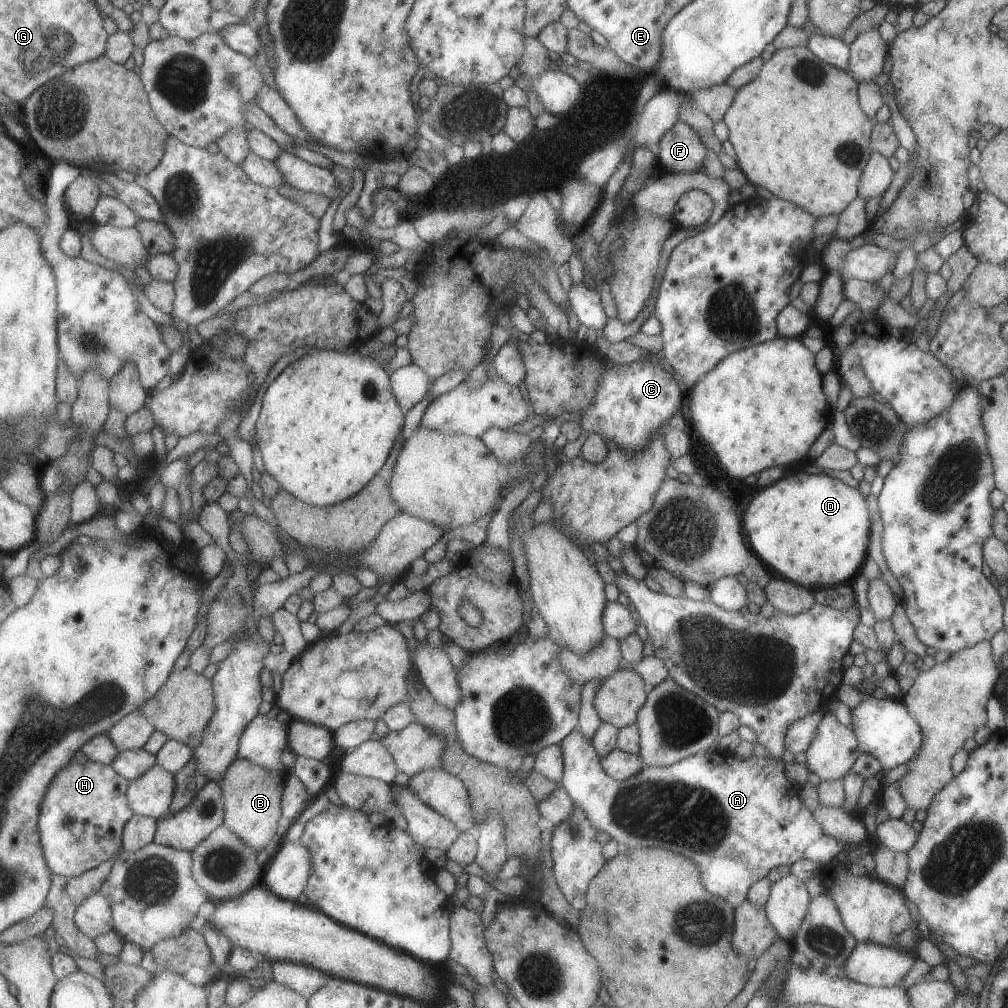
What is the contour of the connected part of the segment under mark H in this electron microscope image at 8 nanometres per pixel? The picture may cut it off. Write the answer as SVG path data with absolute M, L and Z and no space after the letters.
M91 759L84 764L72 761L55 776L40 816L44 853L54 874L81 876L122 851L124 830L136 814L127 798L130 784L113 765Z

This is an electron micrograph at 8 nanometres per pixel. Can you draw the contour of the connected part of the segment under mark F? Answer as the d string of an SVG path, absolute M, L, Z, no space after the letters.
M681 120L667 128L658 142L657 165L661 173L689 173L702 169L707 148L697 132Z

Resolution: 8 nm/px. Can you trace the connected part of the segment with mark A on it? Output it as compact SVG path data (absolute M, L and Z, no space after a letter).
M576 729L565 740L560 743L563 749L564 764L565 764L565 776L562 780L562 785L567 789L567 792L571 794L574 803L577 806L583 806L583 810L587 810L587 816L591 818L591 822L599 832L605 832L609 838L613 839L616 843L621 842L627 849L639 849L642 847L649 847L658 849L671 850L671 852L677 852L677 854L683 854L687 858L691 858L701 870L701 884L705 886L705 890L709 894L714 894L716 897L722 898L729 906L734 909L739 904L743 904L746 901L747 891L749 886L753 882L765 878L771 868L775 866L789 866L793 862L798 860L811 860L815 864L826 865L832 858L839 854L843 850L843 843L838 840L834 840L831 836L823 834L823 830L818 826L817 822L813 818L813 814L809 811L799 798L798 792L801 789L800 786L787 778L785 770L783 770L784 762L779 760L763 760L763 758L757 758L755 755L749 758L735 758L729 750L711 750L711 752L701 752L694 754L693 756L678 760L673 764L665 767L655 766L643 766L642 770L633 774L631 778L623 780L623 782L617 782L611 778L610 775L602 769L601 759L597 752L595 752L594 744L591 742L591 738L587 739L581 734L579 729Z

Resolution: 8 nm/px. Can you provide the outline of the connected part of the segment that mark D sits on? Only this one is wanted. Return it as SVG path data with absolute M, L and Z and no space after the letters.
M794 473L751 498L743 514L743 533L772 575L816 591L851 583L859 574L870 539L870 516L857 489L828 475Z

